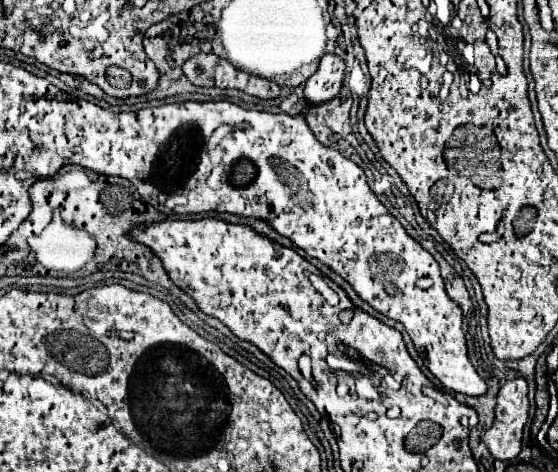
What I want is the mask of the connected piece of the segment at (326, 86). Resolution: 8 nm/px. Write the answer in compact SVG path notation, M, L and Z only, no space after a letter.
M326 54L320 60L318 70L308 78L304 96L310 108L316 108L324 102L336 98L344 86L344 70L346 62L338 54Z

